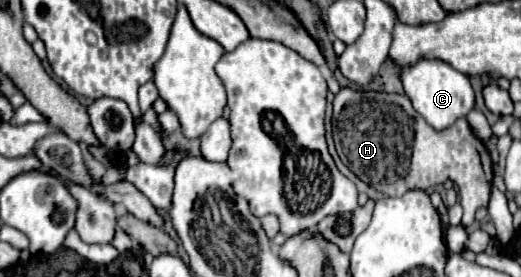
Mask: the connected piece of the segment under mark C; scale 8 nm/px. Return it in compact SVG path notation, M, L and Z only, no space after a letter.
M420 59L416 65L402 69L400 73L404 91L410 97L414 109L432 125L436 131L444 131L456 123L456 119L466 117L474 107L474 91L470 77L456 71L452 65L438 59Z

